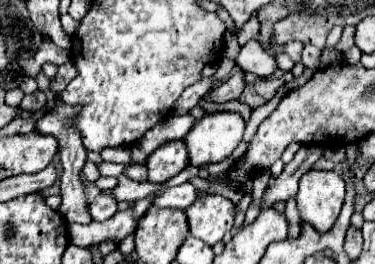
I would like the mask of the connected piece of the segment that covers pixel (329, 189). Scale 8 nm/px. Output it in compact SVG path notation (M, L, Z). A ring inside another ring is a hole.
M310 170L302 176L300 190L296 194L300 218L316 232L328 232L340 214L344 196L346 184L338 172Z

